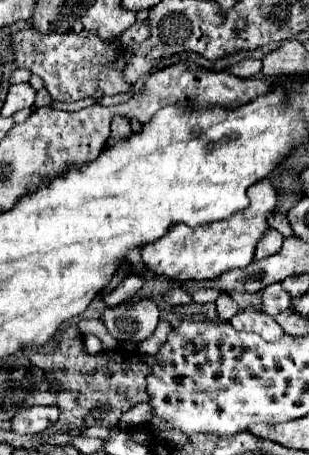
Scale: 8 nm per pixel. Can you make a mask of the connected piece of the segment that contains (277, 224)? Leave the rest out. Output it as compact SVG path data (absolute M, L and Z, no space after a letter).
M271 213L271 215L267 215L267 223L269 223L269 227L281 231L285 237L289 237L289 235L293 233L293 231L289 229L289 221L287 221L287 217L281 215L281 213Z

